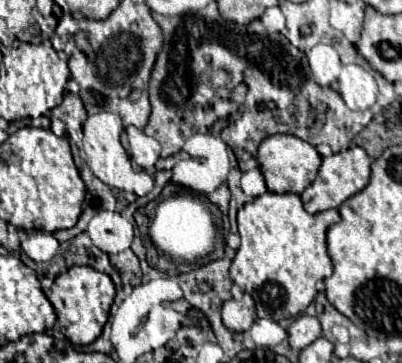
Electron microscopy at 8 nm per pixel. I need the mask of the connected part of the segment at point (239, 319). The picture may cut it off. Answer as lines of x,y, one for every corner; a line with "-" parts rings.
244,294
242,300
226,300
222,306
222,322
232,332
246,332
256,320
256,308
250,294

